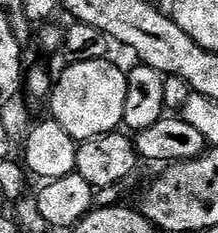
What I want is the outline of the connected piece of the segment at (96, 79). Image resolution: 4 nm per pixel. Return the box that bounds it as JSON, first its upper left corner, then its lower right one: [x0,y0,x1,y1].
[48,58,128,144]

